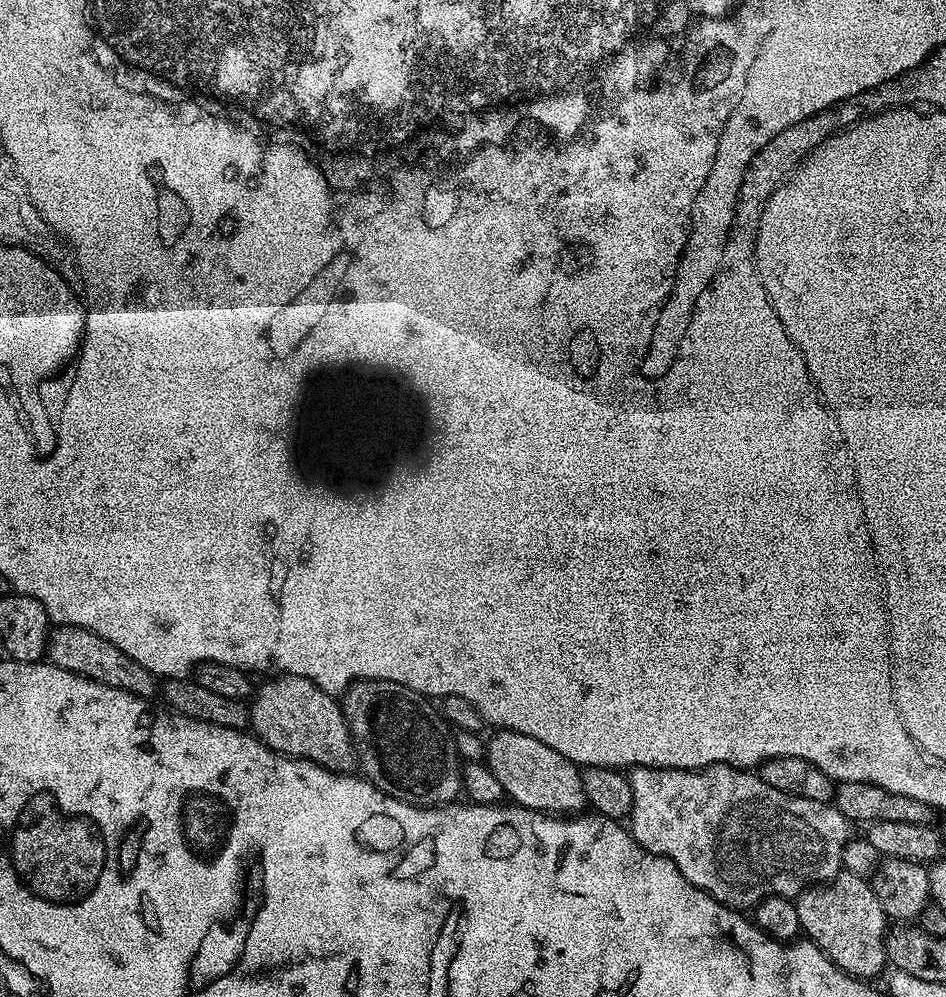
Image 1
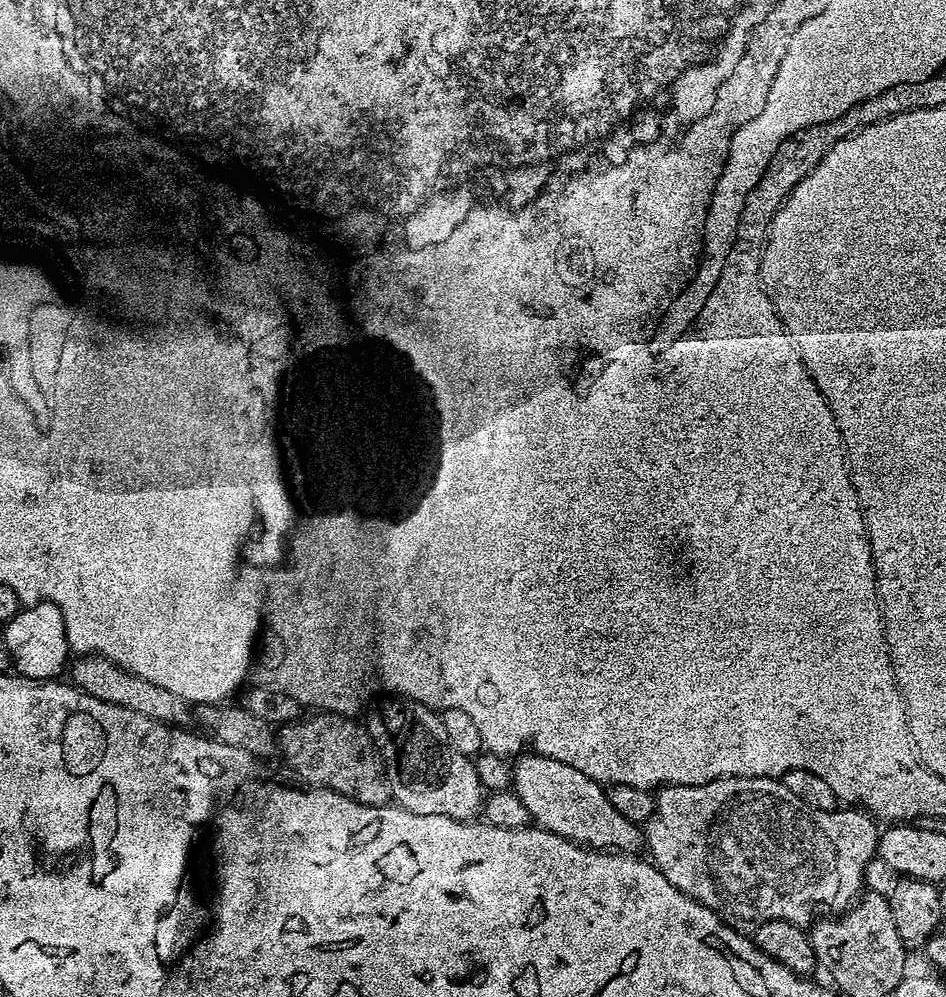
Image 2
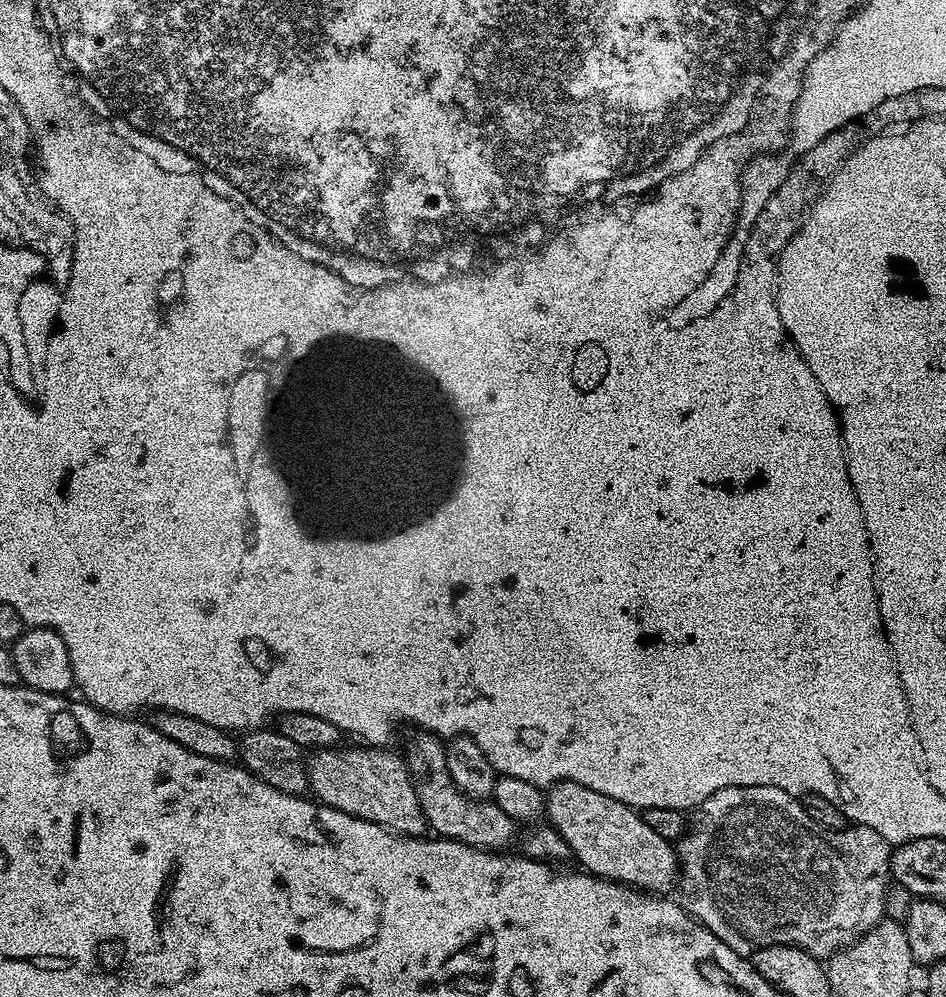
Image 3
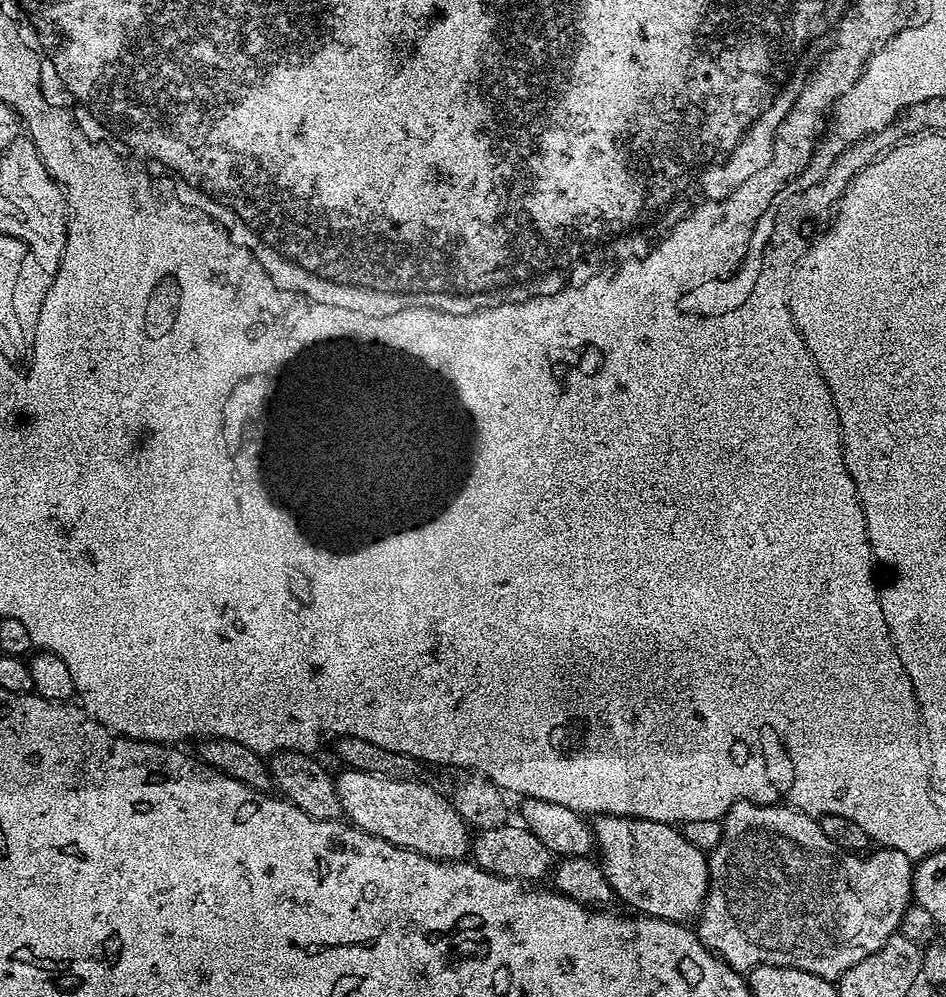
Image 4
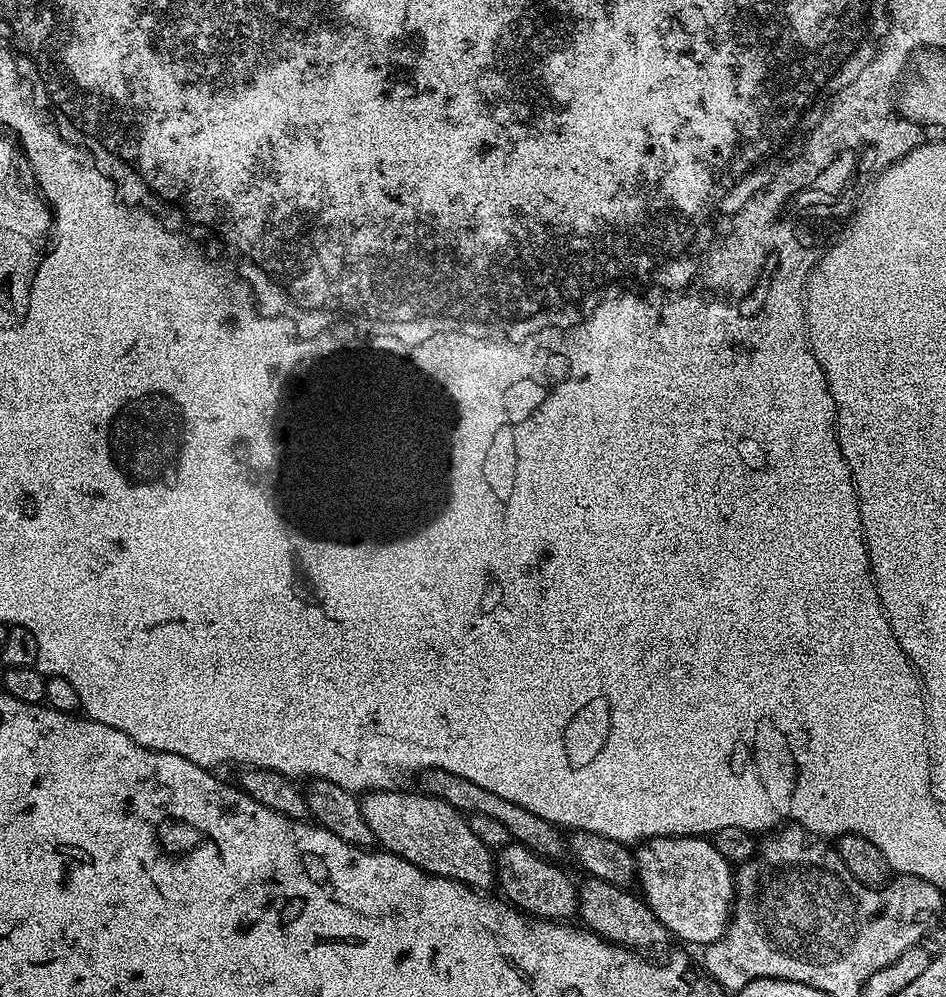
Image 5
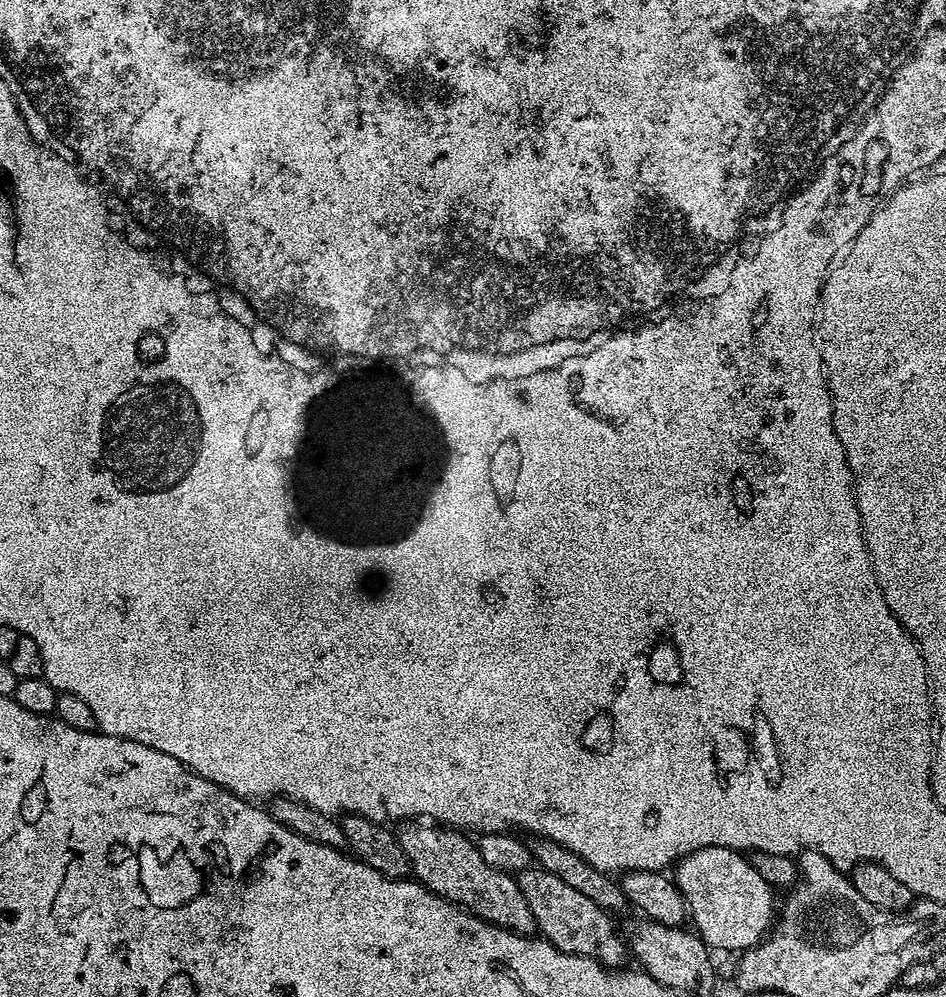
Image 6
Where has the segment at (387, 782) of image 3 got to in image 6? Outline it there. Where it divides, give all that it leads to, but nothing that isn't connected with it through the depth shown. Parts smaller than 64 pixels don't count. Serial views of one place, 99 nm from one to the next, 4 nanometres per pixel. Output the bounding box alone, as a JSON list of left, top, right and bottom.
[398,822,537,936]

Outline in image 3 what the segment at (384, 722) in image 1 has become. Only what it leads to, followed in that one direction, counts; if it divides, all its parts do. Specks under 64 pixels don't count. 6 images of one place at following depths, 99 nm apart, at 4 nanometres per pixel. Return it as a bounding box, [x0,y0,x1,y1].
[406,730,518,850]

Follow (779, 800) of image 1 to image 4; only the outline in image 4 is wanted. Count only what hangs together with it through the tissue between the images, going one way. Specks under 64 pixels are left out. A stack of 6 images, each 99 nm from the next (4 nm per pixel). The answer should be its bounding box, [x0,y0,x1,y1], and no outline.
[694,800,914,981]

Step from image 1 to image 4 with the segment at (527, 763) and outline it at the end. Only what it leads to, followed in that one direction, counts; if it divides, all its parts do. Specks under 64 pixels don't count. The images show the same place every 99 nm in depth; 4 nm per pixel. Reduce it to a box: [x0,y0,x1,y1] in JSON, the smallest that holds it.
[590,814,708,922]

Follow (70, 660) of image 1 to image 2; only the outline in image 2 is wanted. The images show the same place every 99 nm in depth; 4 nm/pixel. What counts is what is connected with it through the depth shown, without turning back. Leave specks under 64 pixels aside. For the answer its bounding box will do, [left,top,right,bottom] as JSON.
[71,654,192,727]

